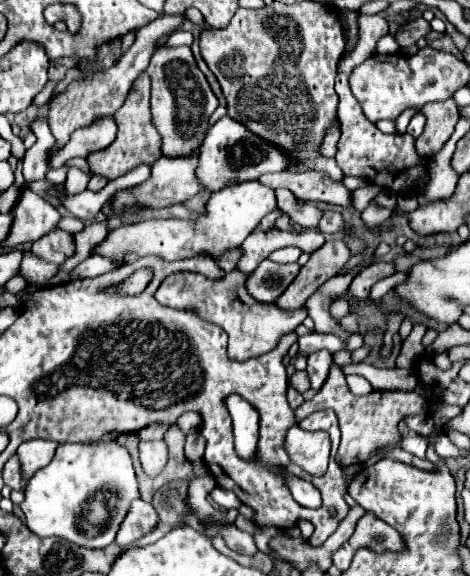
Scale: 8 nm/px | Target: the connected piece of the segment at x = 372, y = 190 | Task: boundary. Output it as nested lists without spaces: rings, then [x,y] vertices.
[[[370,183],[368,187],[362,187],[362,189],[352,191],[352,207],[354,207],[356,211],[364,211],[364,207],[368,207],[368,203],[370,203],[380,191],[384,191],[384,189],[382,189],[380,185],[374,185],[374,183]]]

